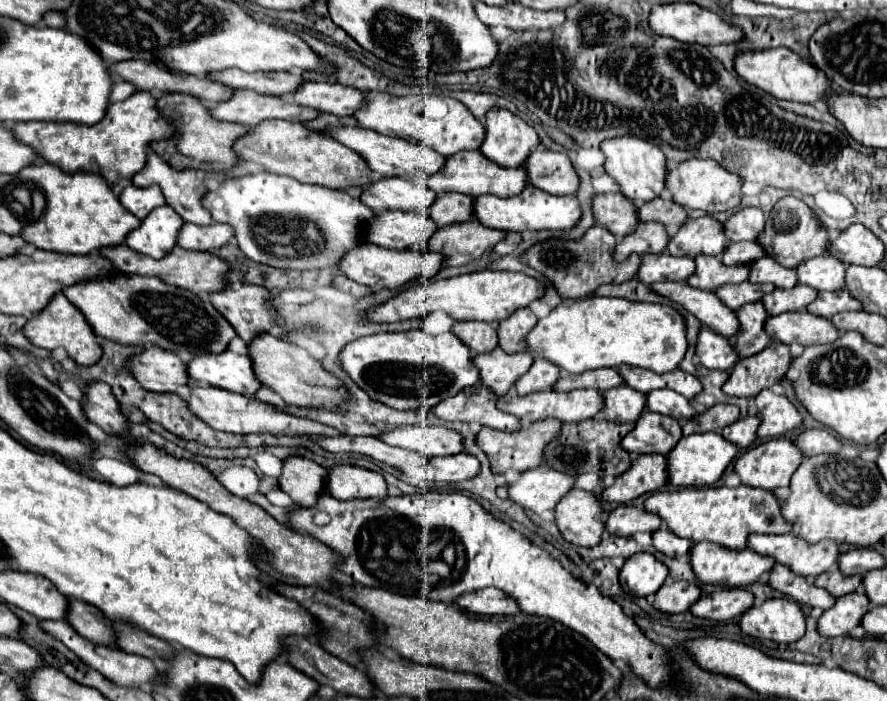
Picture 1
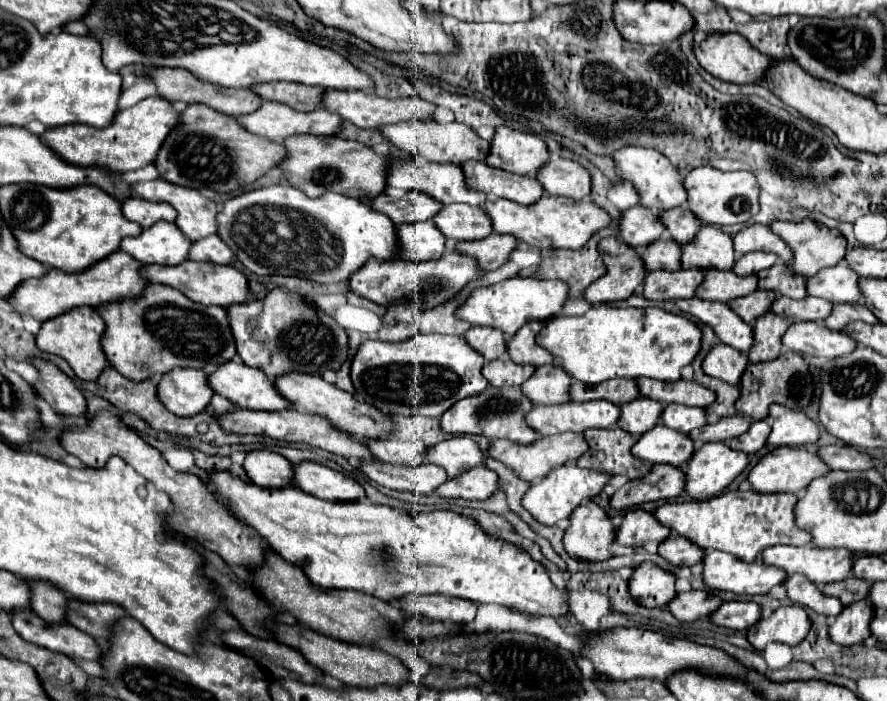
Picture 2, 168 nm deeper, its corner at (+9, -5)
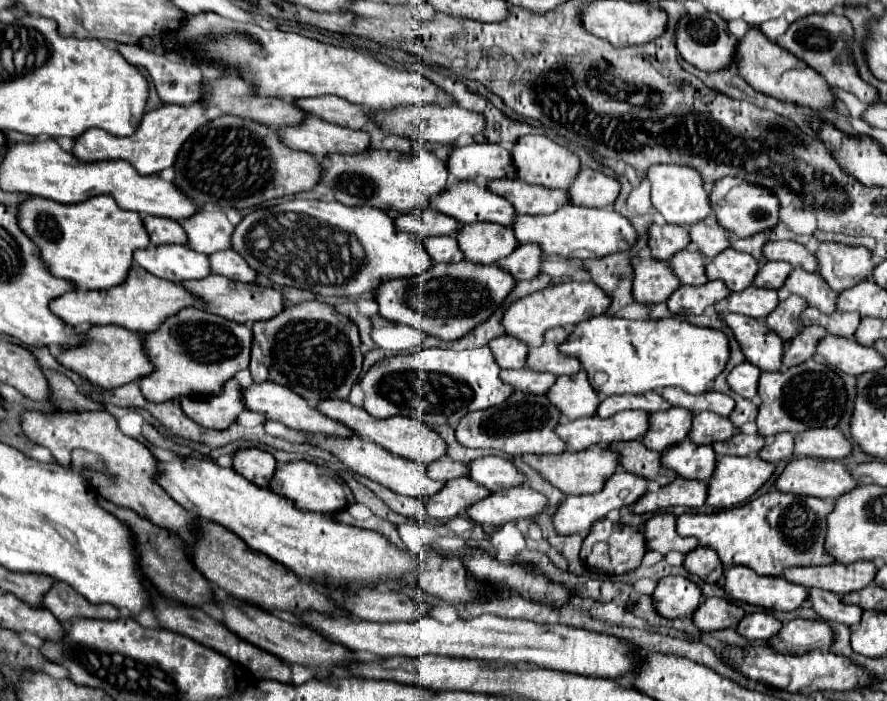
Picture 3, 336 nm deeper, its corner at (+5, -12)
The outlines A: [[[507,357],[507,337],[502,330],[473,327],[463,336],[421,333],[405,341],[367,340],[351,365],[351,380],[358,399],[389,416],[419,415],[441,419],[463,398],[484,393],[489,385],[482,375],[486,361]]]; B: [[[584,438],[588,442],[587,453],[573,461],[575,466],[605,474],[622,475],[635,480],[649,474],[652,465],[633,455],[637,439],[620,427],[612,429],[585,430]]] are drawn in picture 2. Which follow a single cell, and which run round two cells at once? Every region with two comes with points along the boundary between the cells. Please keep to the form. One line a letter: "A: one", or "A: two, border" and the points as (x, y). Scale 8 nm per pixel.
A: two, border (463, 336), (467, 343), (486, 360)
B: one

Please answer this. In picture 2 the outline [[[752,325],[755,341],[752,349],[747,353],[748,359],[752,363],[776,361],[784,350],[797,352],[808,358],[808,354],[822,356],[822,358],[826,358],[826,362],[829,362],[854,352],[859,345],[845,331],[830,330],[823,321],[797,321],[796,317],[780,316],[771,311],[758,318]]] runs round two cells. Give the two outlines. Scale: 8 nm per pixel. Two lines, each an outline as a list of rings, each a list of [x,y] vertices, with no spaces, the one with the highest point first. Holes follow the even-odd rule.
[[[768,311],[753,323],[755,341],[747,353],[752,363],[776,361],[783,353],[783,336],[788,327],[795,324],[796,317],[780,316]]]
[[[796,321],[783,336],[783,349],[806,356],[822,356],[829,362],[844,357],[856,348],[858,342],[845,331],[834,331],[823,321]]]

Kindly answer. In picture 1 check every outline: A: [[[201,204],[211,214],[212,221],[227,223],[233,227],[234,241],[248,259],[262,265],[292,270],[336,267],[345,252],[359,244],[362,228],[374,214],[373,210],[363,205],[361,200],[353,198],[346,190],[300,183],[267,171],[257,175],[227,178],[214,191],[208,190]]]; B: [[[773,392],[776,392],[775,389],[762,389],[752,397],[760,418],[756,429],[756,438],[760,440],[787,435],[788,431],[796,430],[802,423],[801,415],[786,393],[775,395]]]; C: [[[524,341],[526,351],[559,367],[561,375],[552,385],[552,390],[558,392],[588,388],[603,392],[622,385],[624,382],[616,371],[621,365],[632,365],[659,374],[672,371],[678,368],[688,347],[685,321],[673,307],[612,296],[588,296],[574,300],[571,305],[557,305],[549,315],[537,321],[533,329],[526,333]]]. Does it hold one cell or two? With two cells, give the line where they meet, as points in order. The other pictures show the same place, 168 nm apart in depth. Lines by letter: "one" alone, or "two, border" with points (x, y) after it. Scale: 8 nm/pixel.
A: one
B: one
C: two, border (615, 368), (590, 368), (582, 372), (561, 375)

